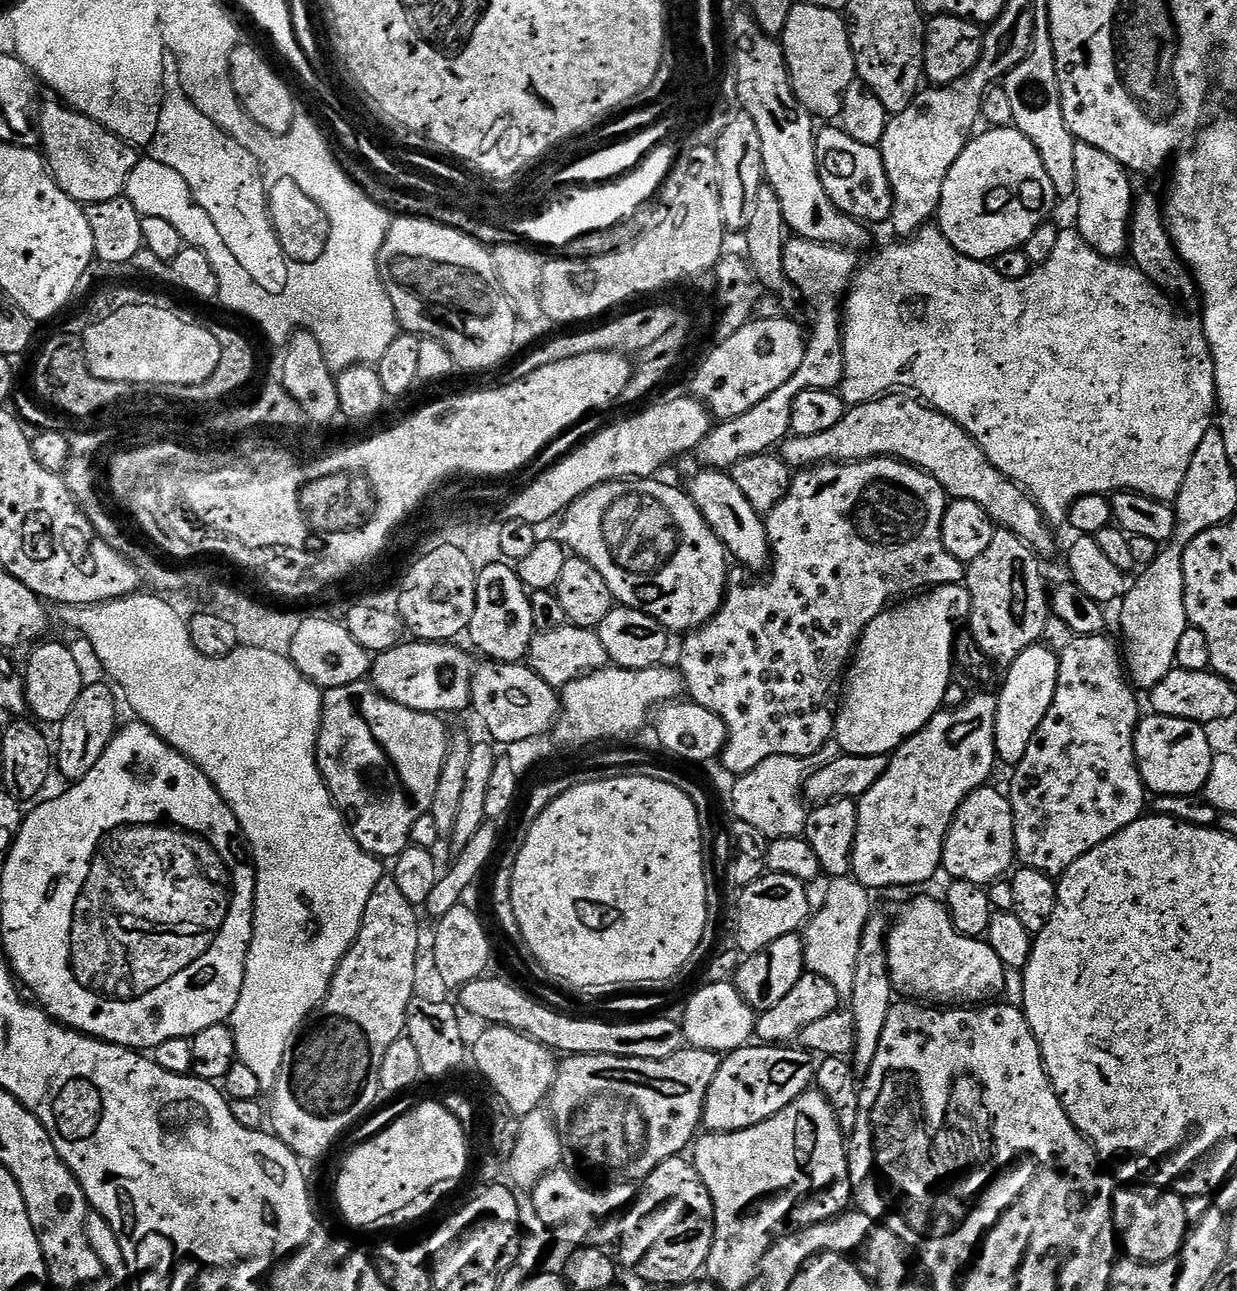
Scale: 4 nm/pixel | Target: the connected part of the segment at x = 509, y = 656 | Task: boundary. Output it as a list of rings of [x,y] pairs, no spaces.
[[[497,562],[478,572],[474,618],[466,633],[477,653],[485,652],[487,659],[501,664],[519,664],[527,657],[531,642],[537,634],[531,609],[529,589],[520,580],[520,573],[511,563]]]

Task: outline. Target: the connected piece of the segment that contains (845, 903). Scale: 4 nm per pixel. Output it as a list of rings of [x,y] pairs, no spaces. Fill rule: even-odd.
[[[836,878],[828,888],[828,897],[820,909],[815,909],[803,929],[804,966],[814,974],[822,974],[838,990],[842,998],[851,997],[854,990],[854,970],[862,942],[862,930],[868,917],[873,915],[869,889],[863,888],[854,878]]]

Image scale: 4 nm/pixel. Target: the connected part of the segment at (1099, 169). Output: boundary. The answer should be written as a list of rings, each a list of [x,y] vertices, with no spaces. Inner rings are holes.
[[[1077,142],[1074,146],[1074,182],[1076,183],[1076,221],[1074,227],[1080,237],[1098,254],[1109,258],[1120,258],[1128,251],[1128,225],[1132,223],[1134,191],[1128,169],[1106,150]]]

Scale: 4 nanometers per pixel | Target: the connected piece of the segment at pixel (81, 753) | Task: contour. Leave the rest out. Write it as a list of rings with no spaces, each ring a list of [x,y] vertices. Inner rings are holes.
[[[103,682],[98,685],[86,685],[82,690],[82,694],[78,694],[78,702],[74,702],[70,714],[66,714],[66,718],[60,721],[58,725],[60,741],[55,741],[54,744],[54,764],[59,775],[61,772],[68,779],[68,782],[86,778],[86,774],[90,774],[90,770],[94,770],[94,766],[98,766],[98,758],[102,758],[102,754],[106,754],[106,746],[110,746],[110,742],[116,737],[118,731],[116,696],[118,700],[117,689],[111,683]]]

